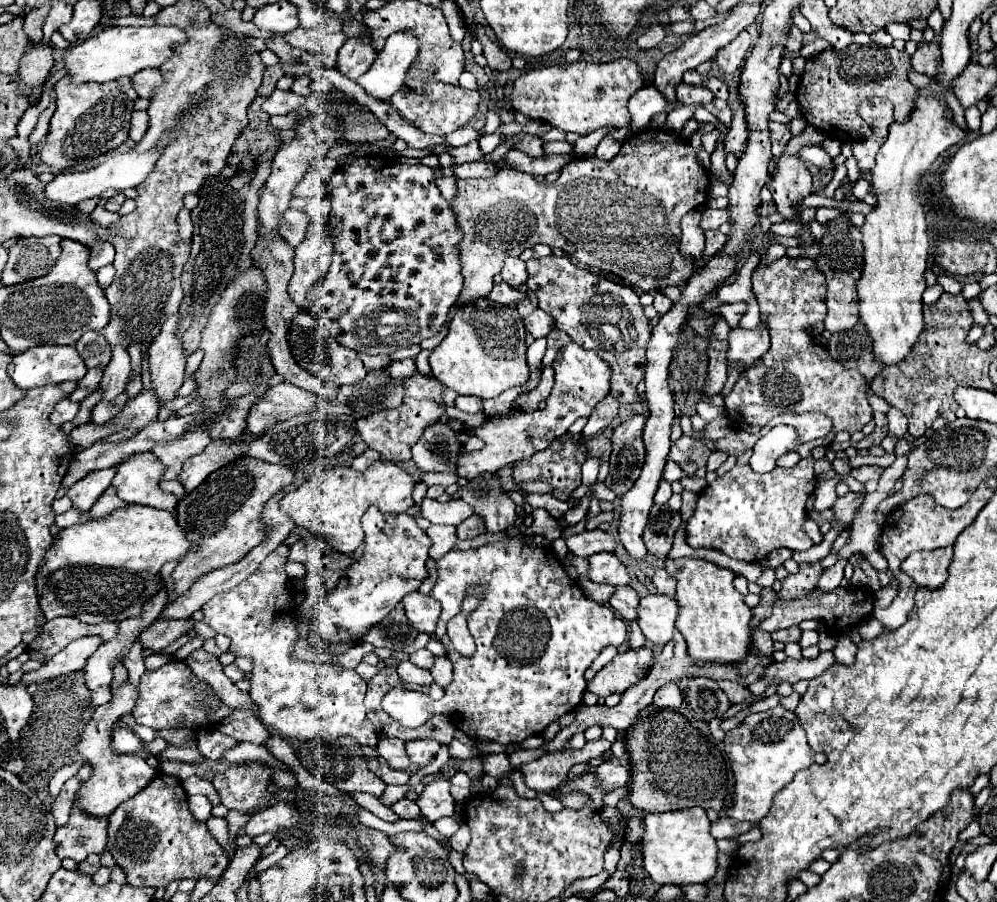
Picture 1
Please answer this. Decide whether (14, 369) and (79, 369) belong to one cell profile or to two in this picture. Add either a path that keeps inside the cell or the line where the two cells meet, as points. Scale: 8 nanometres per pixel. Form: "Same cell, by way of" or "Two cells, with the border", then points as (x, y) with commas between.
Same cell, by way of (28, 372), (53, 368)

